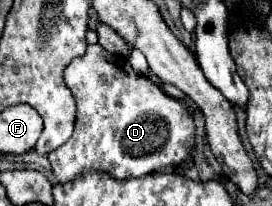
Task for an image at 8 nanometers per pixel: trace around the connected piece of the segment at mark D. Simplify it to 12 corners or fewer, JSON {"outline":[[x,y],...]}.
{"outline":[[124,56],[66,66],[78,114],[58,182],[140,178],[194,154],[196,124]]}

